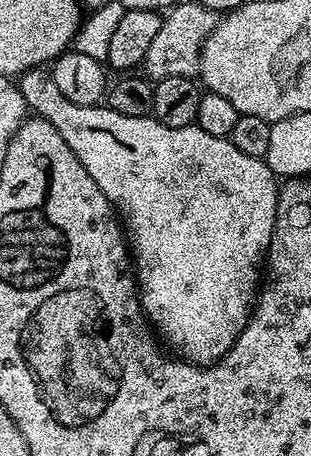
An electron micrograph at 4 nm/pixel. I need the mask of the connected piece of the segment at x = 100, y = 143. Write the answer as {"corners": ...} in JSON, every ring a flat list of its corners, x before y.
{"corners":[[35,68,26,71,17,79,16,85,22,91,27,107,35,115,48,120,60,136,64,136,64,144,76,152,76,160,84,164,88,176,96,180,96,188,104,192,104,196,114,207,119,219,124,223,124,234,128,239,129,249,132,251,132,266,136,271,138,292,142,299,142,309,145,310,147,319,155,331,164,339,165,345,173,351,177,357,195,364,209,364,218,362,234,347,234,341,240,336,240,332,250,321,252,311,256,306,256,299,260,293,260,279,264,274,264,259,267,257,272,240,272,232,276,224,276,204,278,203,278,192,280,189,279,179,270,171,270,166,263,159,256,156,244,156,237,152,228,151,228,142,225,138,208,136,195,124,184,128,168,128,160,124,153,116,133,118,132,116,121,115,120,112,107,108,87,108,72,104,56,88,56,84,50,79,45,69]]}

